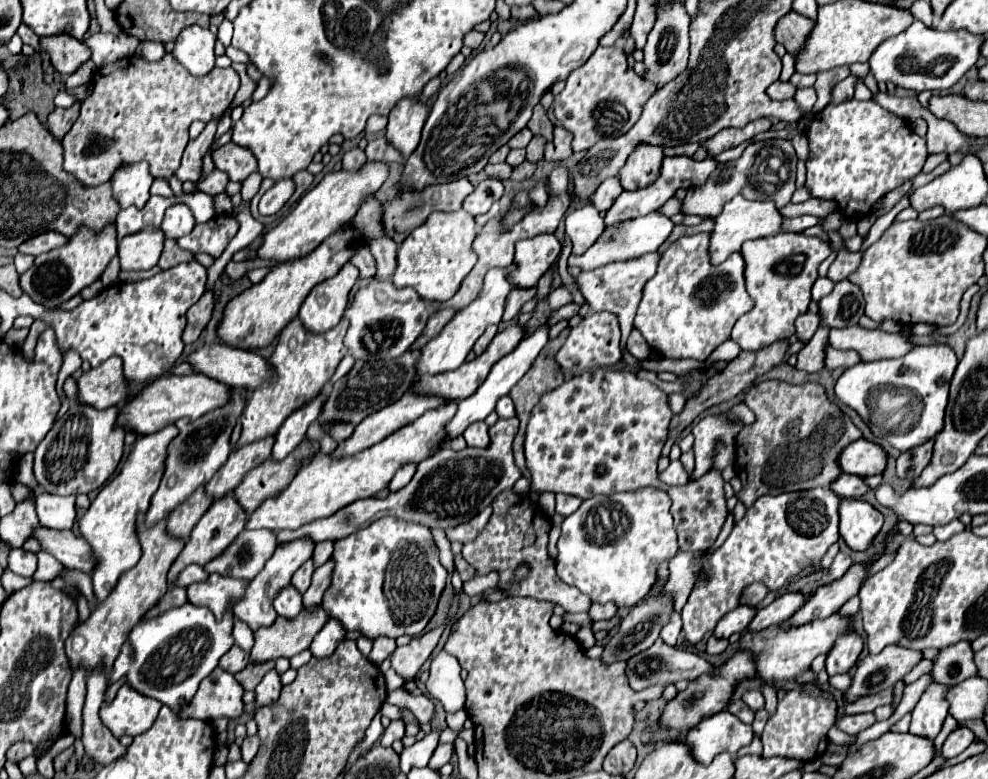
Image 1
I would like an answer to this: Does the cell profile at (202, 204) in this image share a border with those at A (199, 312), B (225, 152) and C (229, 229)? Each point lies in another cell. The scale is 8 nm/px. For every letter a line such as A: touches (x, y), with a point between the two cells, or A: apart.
A: apart
B: apart
C: touches (207, 221)

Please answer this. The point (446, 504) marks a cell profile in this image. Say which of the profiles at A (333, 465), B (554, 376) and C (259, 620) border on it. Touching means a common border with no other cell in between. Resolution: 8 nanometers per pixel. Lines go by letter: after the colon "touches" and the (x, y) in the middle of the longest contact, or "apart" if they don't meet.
A: touches (325, 517)
B: touches (512, 446)
C: touches (296, 541)

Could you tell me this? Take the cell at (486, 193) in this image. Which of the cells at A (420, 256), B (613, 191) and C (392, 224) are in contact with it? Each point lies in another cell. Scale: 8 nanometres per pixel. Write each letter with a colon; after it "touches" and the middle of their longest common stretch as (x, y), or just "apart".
A: touches (467, 211)
B: apart
C: touches (466, 196)

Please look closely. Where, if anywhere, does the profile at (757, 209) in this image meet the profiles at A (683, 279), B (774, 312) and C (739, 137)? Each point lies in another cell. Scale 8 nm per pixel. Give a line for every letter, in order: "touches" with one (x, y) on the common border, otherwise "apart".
A: touches (708, 254)
B: touches (757, 238)
C: apart

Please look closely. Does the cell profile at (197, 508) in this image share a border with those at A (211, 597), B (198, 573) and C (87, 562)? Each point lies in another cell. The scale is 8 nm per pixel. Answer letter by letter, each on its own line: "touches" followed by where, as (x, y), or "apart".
A: apart
B: apart
C: apart

